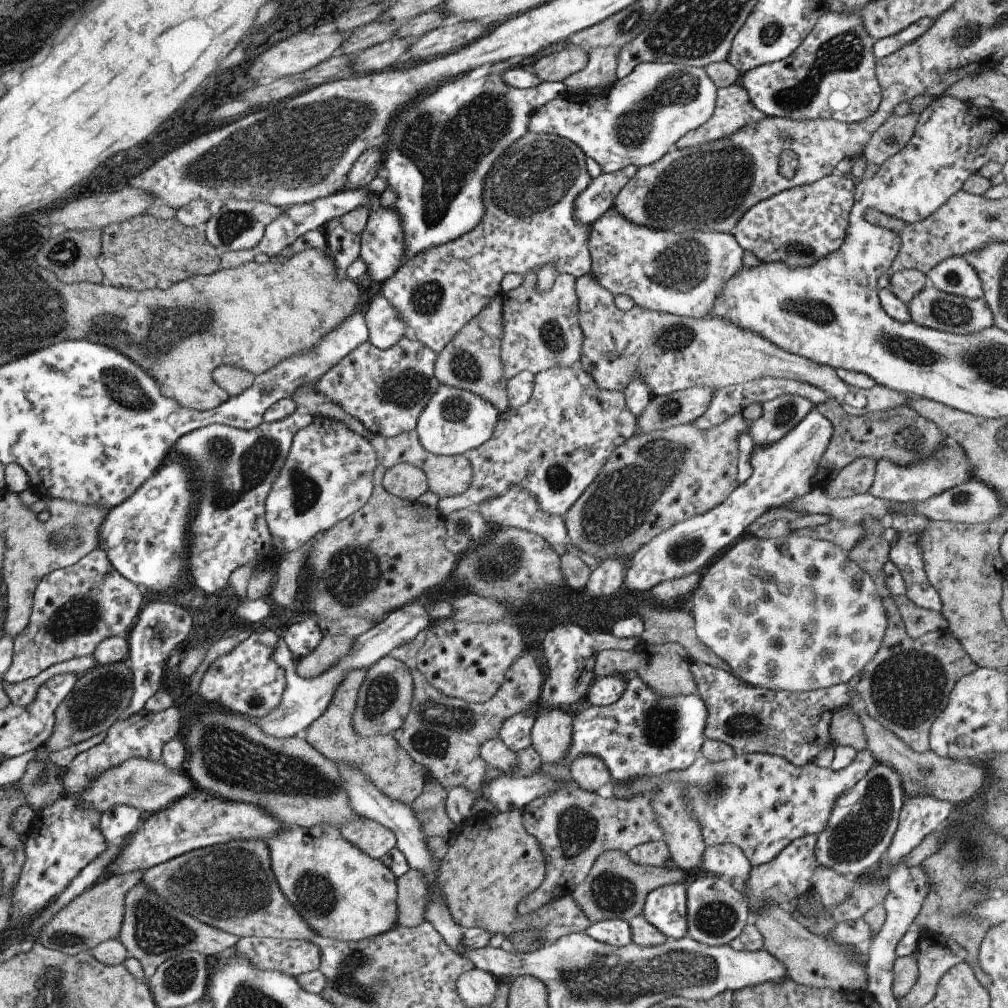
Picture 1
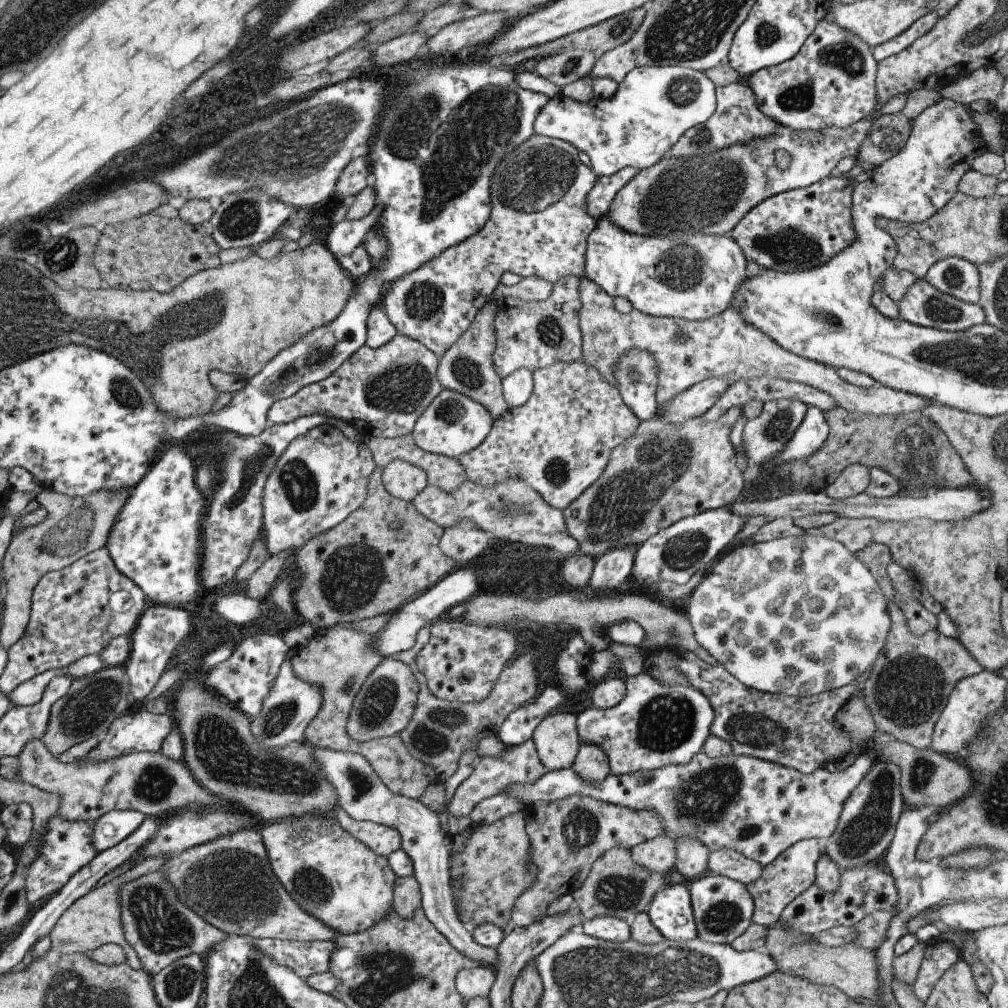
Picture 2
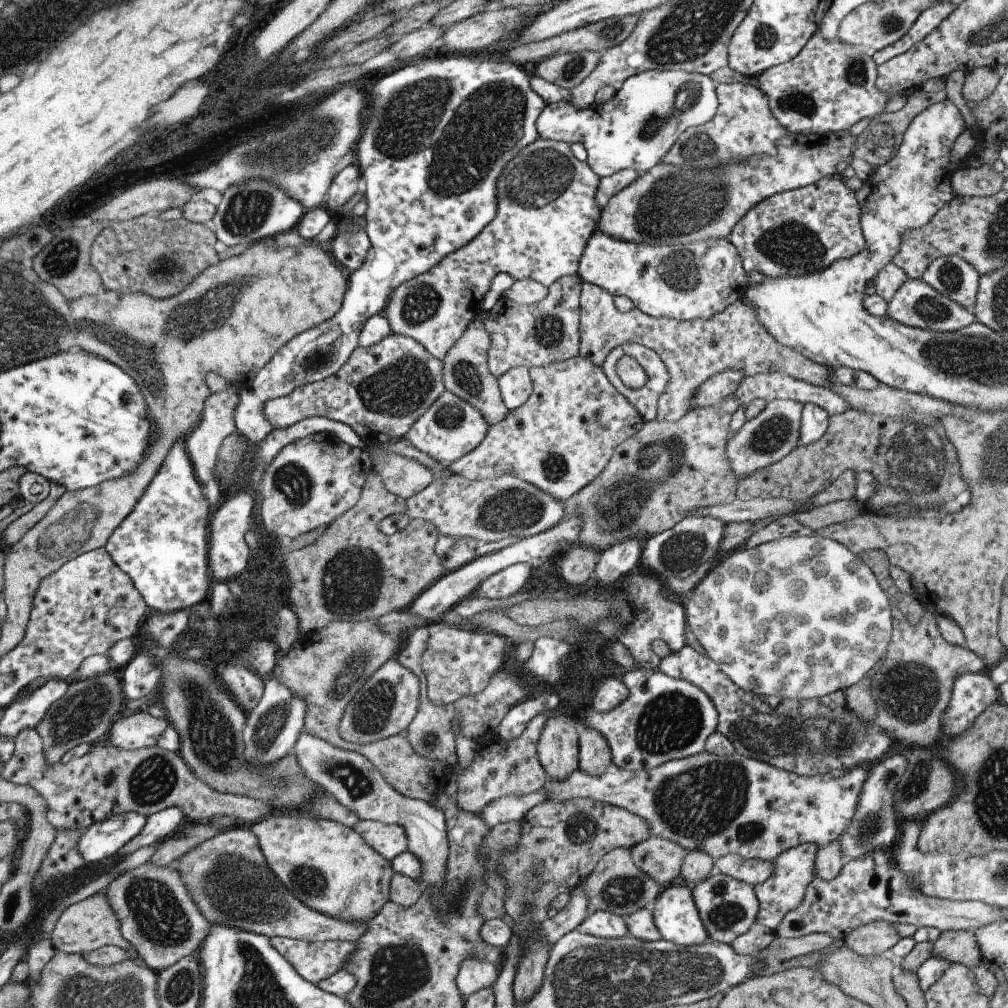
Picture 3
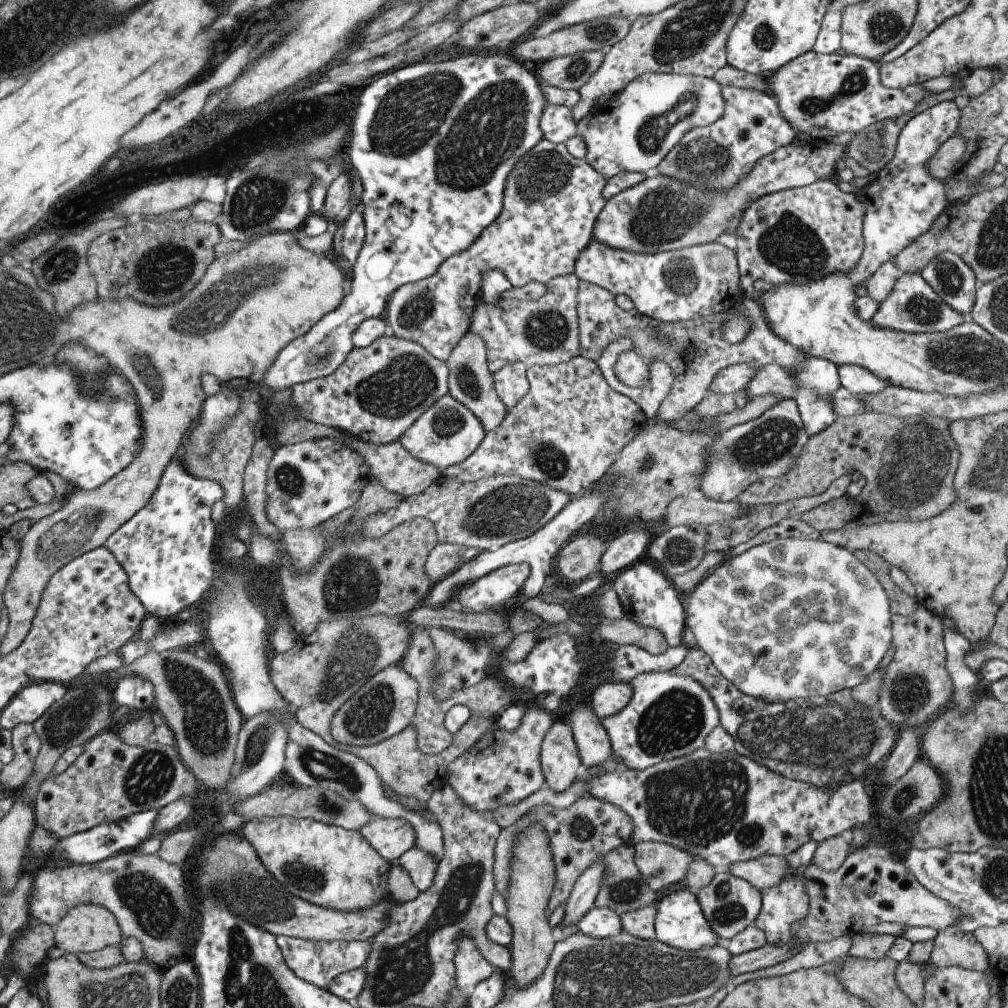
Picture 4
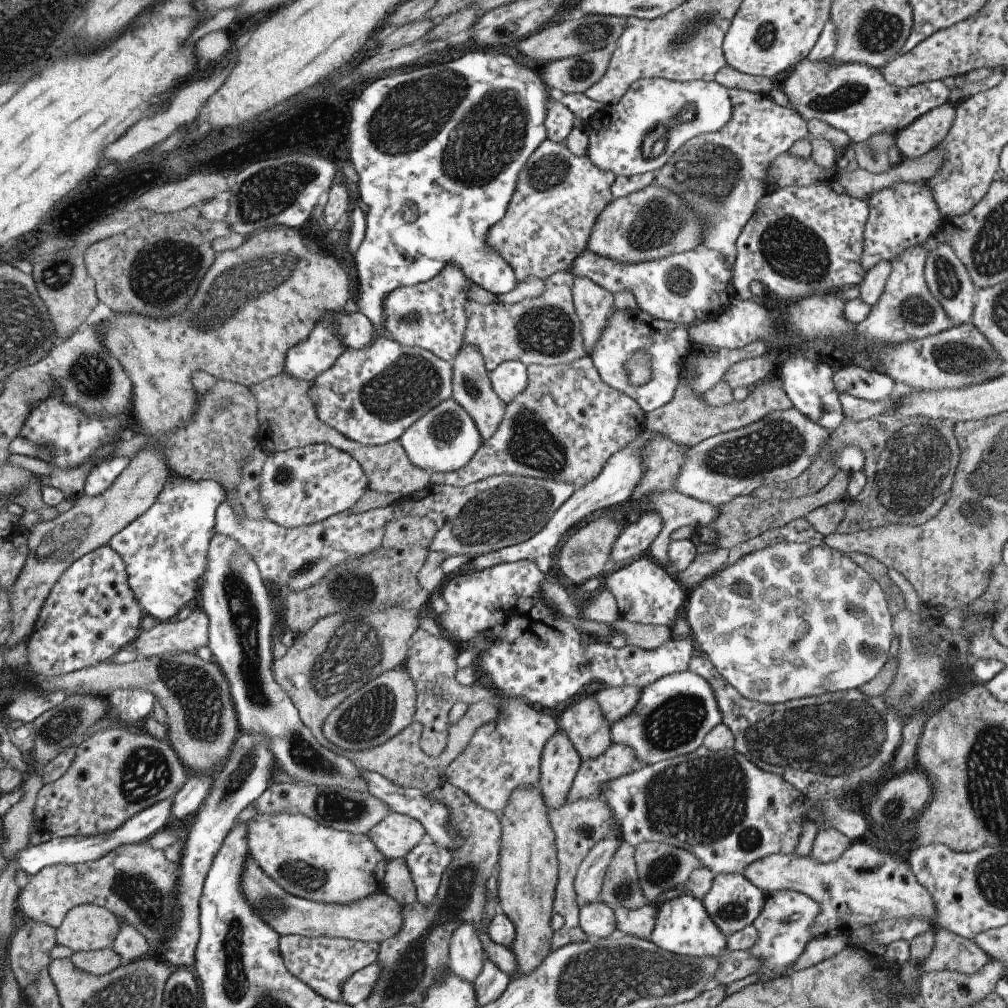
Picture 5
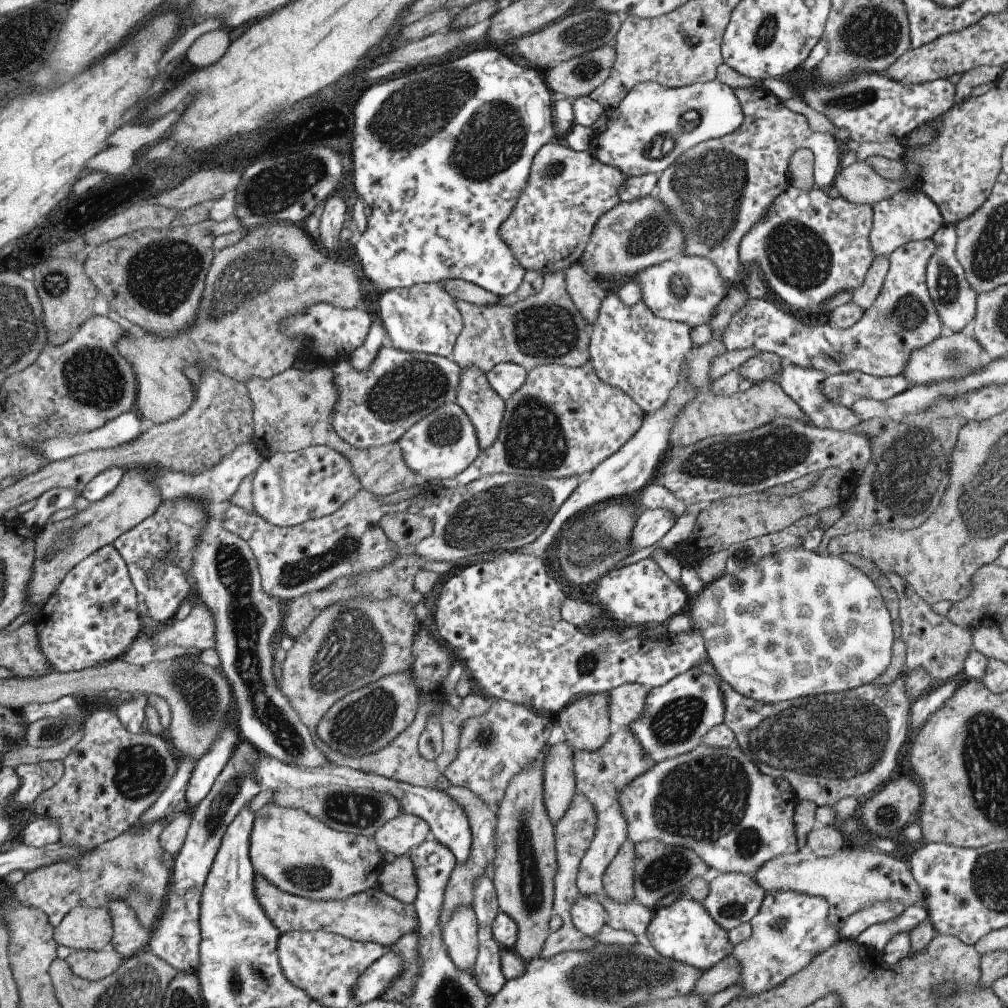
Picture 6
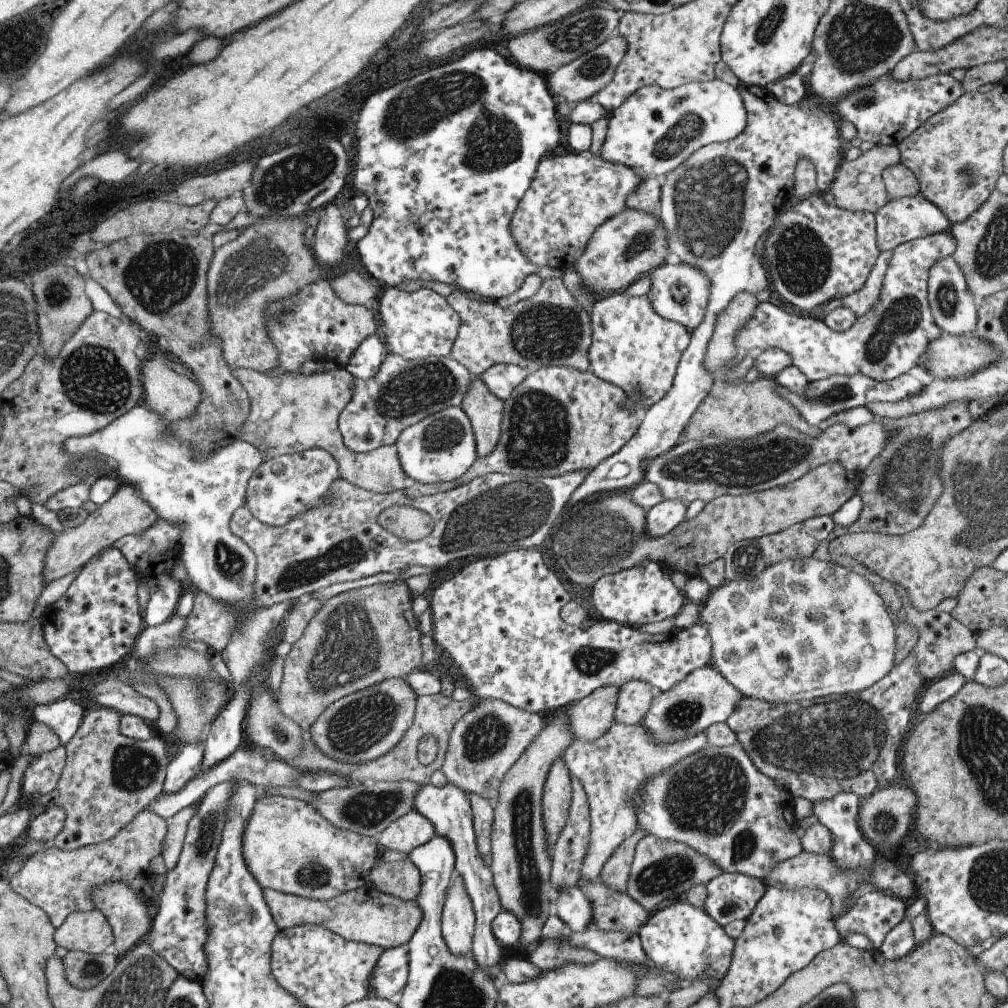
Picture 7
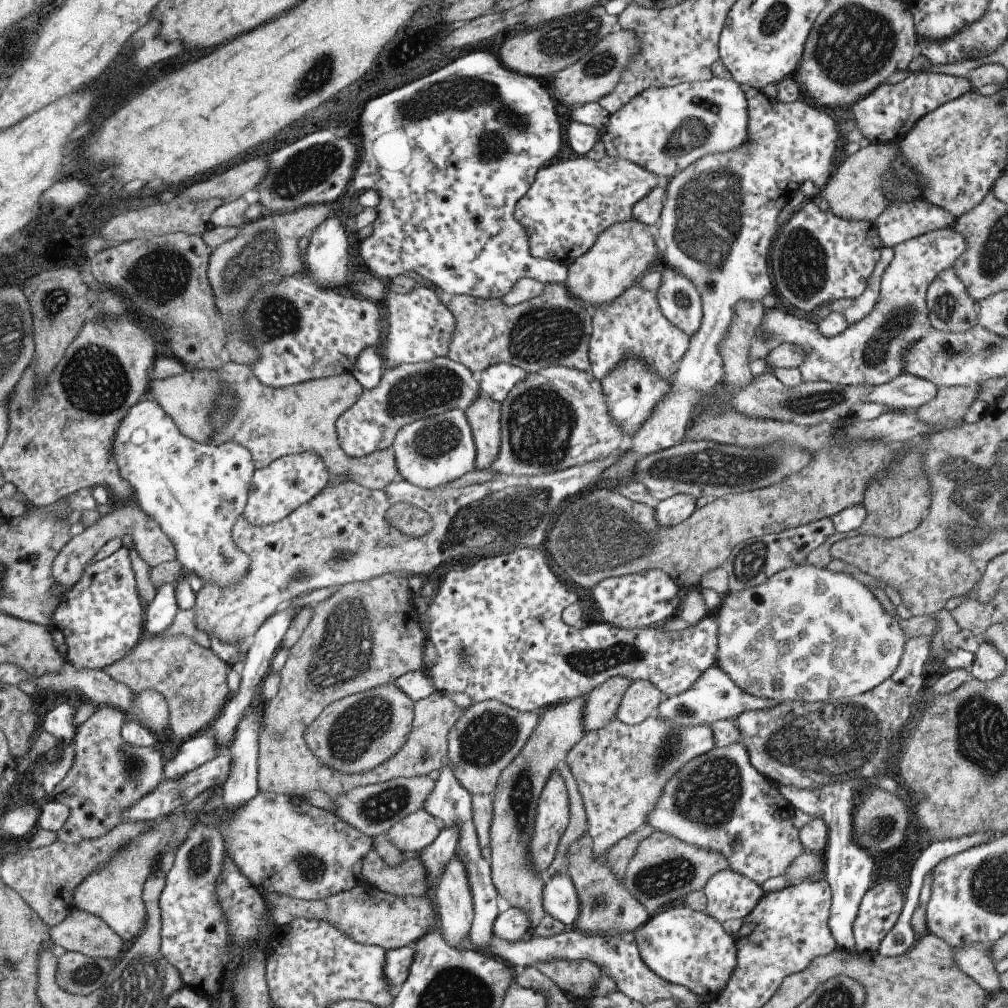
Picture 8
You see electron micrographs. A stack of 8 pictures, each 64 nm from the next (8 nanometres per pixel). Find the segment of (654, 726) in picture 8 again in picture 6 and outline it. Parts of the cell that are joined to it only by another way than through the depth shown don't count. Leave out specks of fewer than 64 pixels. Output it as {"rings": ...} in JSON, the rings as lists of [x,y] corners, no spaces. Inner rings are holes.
{"rings":[[[628,726],[612,729],[610,738],[604,742],[600,750],[594,750],[594,752],[574,750],[572,760],[574,760],[576,792],[582,792],[592,802],[598,818],[596,836],[581,858],[576,878],[580,894],[594,897],[603,893],[604,873],[614,856],[618,854],[622,843],[628,839],[628,822],[618,802],[618,796],[622,794],[622,790],[628,788],[628,784],[632,784],[632,780],[636,780],[640,774],[644,774],[658,762],[654,762],[644,752],[642,744],[638,742],[638,738]]]}

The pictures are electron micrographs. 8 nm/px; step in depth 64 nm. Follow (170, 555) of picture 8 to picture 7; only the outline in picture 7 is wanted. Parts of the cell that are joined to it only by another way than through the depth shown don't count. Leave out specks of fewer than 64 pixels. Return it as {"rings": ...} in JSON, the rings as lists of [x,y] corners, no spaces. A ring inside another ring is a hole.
{"rings":[[[120,484],[117,492],[102,507],[92,512],[85,522],[57,534],[55,544],[49,549],[45,559],[45,586],[53,580],[64,578],[76,572],[83,564],[106,547],[112,547],[123,537],[142,537],[155,523],[157,515],[143,502],[133,485]]]}

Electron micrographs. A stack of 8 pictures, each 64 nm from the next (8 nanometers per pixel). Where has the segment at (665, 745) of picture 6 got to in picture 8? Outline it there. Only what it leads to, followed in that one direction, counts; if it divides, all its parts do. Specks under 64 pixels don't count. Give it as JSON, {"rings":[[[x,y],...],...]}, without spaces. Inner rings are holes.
{"rings":[[[715,665],[706,670],[686,693],[680,694],[678,697],[665,698],[658,708],[659,714],[656,717],[670,721],[675,729],[680,730],[688,726],[712,725],[719,721],[735,719],[747,711],[768,711],[774,709],[778,704],[780,702],[747,694],[730,679],[729,674]]]}

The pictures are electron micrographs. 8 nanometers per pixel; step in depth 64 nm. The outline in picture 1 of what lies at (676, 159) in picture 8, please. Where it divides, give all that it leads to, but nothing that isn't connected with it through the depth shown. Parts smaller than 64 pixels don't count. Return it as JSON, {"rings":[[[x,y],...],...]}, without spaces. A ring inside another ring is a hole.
{"rings":[[[642,62],[600,96],[574,93],[553,98],[532,114],[528,130],[534,133],[556,134],[574,142],[579,146],[580,152],[590,156],[600,165],[602,173],[618,172],[630,165],[639,169],[658,162],[664,154],[676,148],[676,143],[683,134],[710,120],[717,104],[717,89],[704,67],[684,66],[674,62]]]}

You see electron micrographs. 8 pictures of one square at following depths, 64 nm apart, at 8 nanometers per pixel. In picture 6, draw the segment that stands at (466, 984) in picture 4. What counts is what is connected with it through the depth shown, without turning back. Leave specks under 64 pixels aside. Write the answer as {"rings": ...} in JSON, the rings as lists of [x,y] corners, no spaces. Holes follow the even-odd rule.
{"rings":[[[458,906],[452,914],[441,932],[446,956],[454,962],[456,970],[474,972],[478,958],[478,922],[474,909]]]}

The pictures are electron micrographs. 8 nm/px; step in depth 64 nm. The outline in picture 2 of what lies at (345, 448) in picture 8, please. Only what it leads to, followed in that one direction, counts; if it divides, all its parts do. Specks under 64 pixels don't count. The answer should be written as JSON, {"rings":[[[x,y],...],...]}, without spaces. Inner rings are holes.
{"rings":[[[398,333],[380,348],[361,346],[328,378],[302,387],[294,396],[274,402],[268,409],[271,425],[294,422],[294,418],[328,412],[352,425],[366,439],[391,439],[411,434],[430,402],[442,392],[437,377],[439,357],[418,340]]]}

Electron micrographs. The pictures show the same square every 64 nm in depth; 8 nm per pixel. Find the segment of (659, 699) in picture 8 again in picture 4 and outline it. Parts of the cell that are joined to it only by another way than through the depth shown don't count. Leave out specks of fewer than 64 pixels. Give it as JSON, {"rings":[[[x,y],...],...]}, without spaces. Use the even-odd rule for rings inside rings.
{"rings":[[[624,682],[603,683],[594,691],[590,705],[598,718],[614,716],[628,706],[632,692],[632,686]]]}

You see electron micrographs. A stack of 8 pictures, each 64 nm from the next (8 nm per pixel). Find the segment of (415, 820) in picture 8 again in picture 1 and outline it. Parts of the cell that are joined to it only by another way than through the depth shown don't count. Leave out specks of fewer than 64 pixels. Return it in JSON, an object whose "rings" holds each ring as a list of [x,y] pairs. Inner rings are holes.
{"rings":[[[373,820],[346,822],[341,828],[342,838],[358,846],[370,858],[381,859],[397,846],[396,835],[389,828]]]}

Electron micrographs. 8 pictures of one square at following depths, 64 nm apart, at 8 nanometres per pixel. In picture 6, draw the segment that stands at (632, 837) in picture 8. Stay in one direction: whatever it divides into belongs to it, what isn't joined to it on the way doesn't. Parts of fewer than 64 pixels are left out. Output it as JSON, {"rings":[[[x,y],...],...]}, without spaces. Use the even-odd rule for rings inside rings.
{"rings":[[[626,839],[603,876],[603,894],[614,902],[634,902],[635,844]]]}

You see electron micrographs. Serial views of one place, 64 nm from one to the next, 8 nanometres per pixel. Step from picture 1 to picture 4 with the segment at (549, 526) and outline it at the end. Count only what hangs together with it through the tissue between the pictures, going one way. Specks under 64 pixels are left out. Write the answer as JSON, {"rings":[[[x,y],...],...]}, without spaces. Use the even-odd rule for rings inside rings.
{"rings":[[[498,475],[474,482],[462,482],[458,478],[446,480],[446,478],[440,476],[424,492],[405,497],[398,508],[386,510],[386,512],[378,512],[374,516],[368,516],[366,522],[362,520],[362,536],[370,536],[372,534],[372,538],[379,538],[381,535],[385,535],[393,528],[396,528],[396,526],[400,526],[403,522],[408,522],[414,517],[427,517],[435,523],[438,543],[458,544],[458,546],[466,546],[466,548],[480,548],[481,551],[494,551],[506,543],[524,539],[544,528],[546,524],[564,510],[566,503],[571,497],[568,492],[554,490],[550,486],[544,486],[544,484],[519,477],[518,475]]]}

